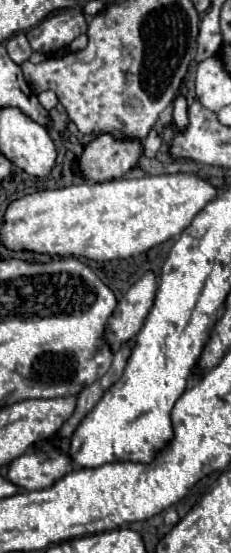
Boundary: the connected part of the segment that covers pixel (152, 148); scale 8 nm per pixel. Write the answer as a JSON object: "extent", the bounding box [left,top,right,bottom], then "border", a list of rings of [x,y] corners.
{"extent":[143,128,162,158],"border":[[[156,128],[152,129],[152,131],[150,131],[148,134],[148,137],[146,137],[146,139],[143,141],[143,155],[148,158],[155,157],[161,147],[162,142],[160,131]]]}

